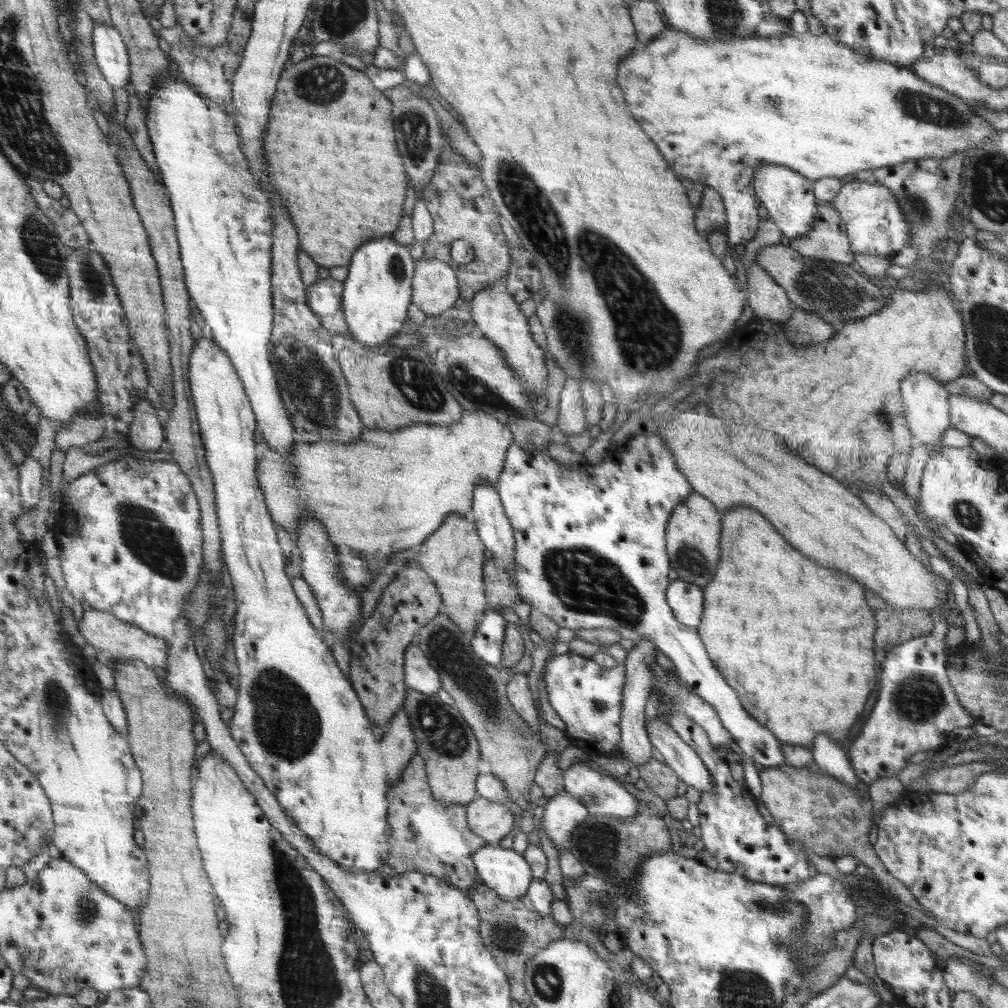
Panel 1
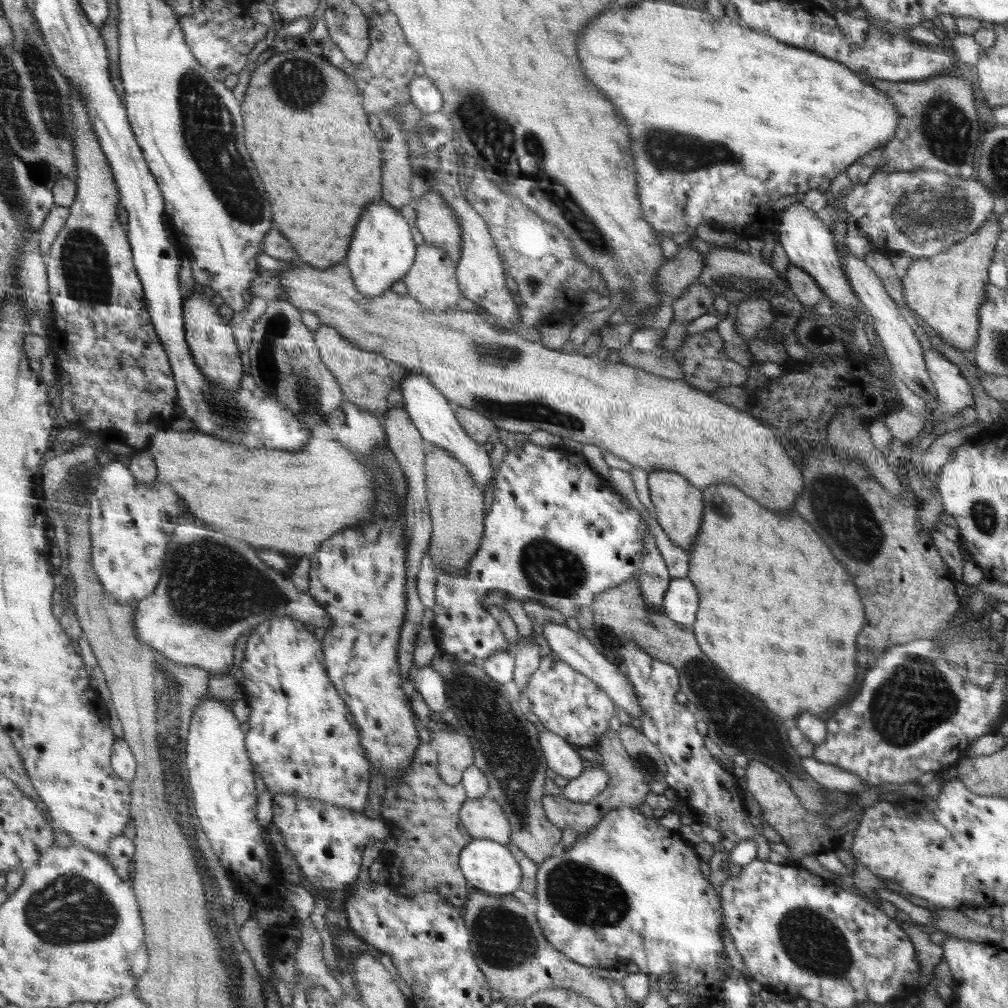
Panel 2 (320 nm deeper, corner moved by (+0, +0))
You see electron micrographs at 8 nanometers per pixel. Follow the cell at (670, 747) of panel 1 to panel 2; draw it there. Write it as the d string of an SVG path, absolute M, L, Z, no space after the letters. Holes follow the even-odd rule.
M552 622L544 624L541 633L544 635L546 642L548 642L550 649L560 659L566 661L566 664L571 665L577 672L584 673L594 684L600 686L613 699L613 703L618 705L618 708L627 712L629 716L634 716L634 718L641 720L641 708L634 687L628 683L625 674L614 663L610 662L603 652L598 651L596 646L592 645L592 642L584 638L581 633L570 630L566 625L552 624Z

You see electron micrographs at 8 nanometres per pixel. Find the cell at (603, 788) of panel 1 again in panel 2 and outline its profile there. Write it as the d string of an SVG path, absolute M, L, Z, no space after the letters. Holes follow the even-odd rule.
M540 730L541 746L550 768L570 780L576 778L584 769L582 758L571 744L552 731Z

